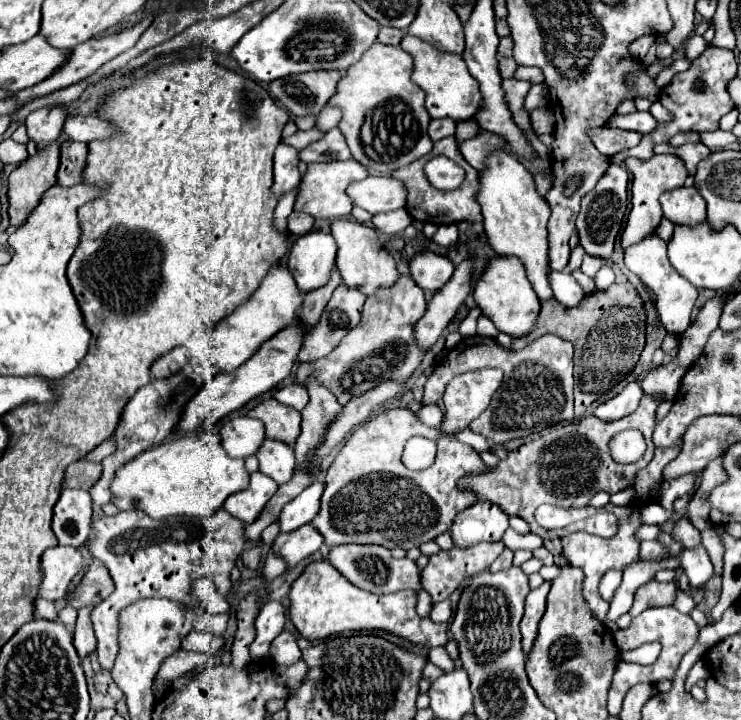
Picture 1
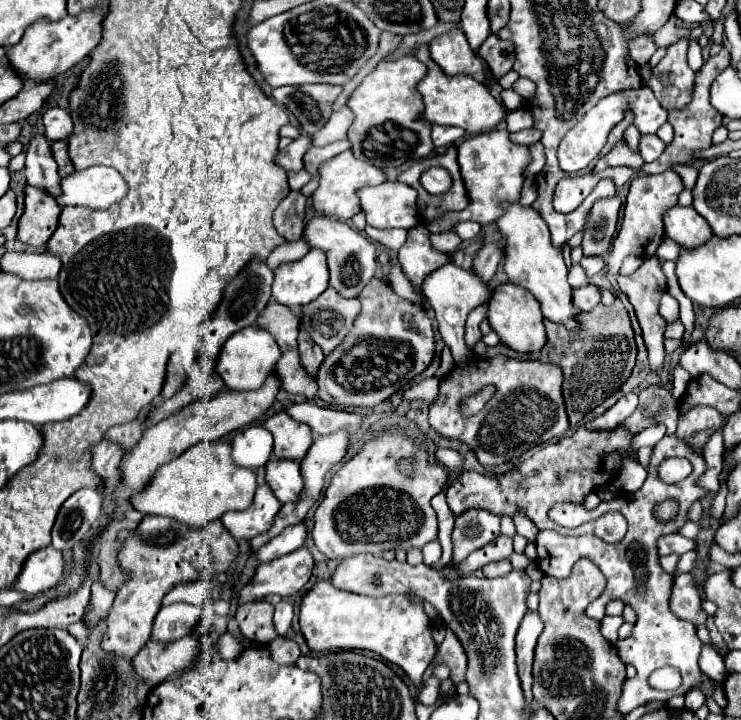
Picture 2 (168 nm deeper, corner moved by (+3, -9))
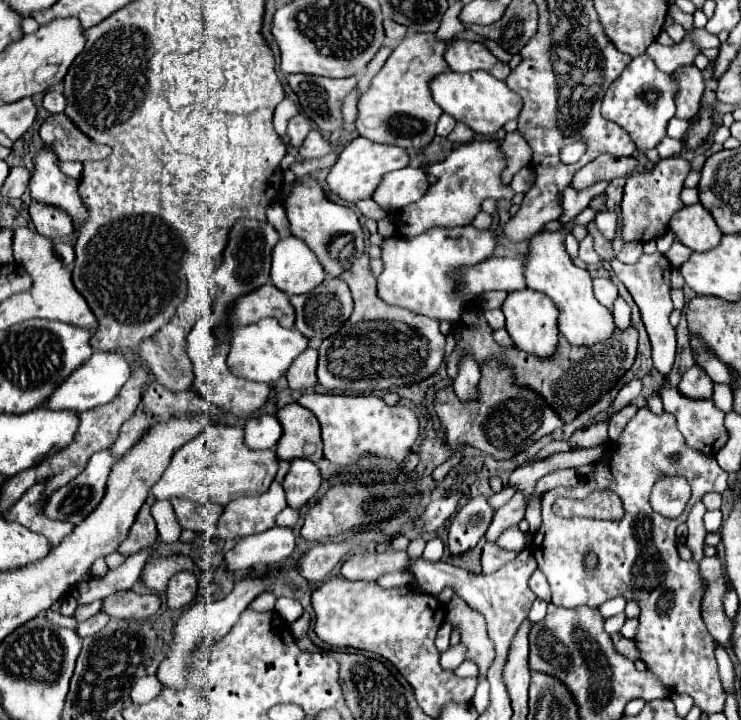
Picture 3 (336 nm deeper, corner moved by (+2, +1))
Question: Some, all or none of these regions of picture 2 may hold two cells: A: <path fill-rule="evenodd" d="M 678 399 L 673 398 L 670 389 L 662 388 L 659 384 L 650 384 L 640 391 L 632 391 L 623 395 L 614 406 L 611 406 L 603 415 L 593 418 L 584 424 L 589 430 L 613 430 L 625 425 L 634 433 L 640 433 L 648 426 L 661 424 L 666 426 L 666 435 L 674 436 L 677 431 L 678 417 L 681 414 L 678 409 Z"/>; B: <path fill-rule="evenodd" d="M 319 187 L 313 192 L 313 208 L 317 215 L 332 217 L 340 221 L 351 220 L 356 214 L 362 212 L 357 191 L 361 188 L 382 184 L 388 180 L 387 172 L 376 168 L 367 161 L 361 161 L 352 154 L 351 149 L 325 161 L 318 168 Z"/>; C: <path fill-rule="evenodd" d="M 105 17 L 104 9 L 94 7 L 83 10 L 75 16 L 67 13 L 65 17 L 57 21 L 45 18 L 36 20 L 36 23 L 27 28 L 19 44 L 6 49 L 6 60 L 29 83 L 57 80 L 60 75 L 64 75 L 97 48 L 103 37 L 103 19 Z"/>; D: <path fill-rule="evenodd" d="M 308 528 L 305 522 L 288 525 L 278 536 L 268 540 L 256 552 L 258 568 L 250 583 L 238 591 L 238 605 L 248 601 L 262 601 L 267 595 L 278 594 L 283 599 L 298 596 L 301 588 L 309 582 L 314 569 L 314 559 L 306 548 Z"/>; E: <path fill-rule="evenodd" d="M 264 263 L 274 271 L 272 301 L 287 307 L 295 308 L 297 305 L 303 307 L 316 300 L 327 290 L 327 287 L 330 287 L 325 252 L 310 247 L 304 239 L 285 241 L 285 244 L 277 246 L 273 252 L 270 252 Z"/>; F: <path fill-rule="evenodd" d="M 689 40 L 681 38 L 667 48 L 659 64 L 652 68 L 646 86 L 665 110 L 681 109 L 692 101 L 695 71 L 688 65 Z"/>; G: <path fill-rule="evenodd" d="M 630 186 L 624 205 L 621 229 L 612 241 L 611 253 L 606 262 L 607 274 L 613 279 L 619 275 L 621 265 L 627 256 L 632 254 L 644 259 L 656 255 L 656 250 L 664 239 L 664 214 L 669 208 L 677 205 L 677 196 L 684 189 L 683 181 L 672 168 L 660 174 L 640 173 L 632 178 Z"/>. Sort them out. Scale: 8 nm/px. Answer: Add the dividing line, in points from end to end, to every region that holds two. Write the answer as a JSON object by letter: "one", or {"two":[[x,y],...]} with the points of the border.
{"A":{"two":[[637,391],[637,406],[624,424]]},"B":"one","C":"one","D":{"two":[[303,545],[275,559],[259,563]]},"E":{"two":[[310,247],[301,257],[294,261],[282,263],[274,271]]},"F":"one","G":"one"}

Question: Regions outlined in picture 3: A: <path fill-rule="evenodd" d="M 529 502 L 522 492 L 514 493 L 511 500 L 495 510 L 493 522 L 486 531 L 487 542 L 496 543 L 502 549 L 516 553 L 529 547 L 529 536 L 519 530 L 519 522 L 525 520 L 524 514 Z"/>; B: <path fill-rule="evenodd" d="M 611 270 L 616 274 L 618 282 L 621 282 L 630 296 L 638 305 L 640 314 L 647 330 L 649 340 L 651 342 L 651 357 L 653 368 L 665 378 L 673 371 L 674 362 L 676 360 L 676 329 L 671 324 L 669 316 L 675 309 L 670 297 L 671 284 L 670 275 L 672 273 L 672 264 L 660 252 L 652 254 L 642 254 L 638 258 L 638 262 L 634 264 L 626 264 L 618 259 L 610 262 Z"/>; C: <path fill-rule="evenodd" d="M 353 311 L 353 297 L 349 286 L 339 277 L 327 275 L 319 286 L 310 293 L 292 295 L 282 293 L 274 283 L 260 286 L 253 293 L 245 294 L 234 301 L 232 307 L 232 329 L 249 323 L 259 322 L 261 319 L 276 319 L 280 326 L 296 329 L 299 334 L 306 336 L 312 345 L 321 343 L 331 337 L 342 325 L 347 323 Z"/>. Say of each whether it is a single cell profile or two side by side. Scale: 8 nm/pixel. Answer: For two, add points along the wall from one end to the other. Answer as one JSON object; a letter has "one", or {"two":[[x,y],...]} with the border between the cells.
{"A":{"two":[[518,525],[512,525],[504,529],[497,536],[495,542]]},"B":"one","C":{"two":[[289,297],[289,302],[294,310],[295,328]]}}

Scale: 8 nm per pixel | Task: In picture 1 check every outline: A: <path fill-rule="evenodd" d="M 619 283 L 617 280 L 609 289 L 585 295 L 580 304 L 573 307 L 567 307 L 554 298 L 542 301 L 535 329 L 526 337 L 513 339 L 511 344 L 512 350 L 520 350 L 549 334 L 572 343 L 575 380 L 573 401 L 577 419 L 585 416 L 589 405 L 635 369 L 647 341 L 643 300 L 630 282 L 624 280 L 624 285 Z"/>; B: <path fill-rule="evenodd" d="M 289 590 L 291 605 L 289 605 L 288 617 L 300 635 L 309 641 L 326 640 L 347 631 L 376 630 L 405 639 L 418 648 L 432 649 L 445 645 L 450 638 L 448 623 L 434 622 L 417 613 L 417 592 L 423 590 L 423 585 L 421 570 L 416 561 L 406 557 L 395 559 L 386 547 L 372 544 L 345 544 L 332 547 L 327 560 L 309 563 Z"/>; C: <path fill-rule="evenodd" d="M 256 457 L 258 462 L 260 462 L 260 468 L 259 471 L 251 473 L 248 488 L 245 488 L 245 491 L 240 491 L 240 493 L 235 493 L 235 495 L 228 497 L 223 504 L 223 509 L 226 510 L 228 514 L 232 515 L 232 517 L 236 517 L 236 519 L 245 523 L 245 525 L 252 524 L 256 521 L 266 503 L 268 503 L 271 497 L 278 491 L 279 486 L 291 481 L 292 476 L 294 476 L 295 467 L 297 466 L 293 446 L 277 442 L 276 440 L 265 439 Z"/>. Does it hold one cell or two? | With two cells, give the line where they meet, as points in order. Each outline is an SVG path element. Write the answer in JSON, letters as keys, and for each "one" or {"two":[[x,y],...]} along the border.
{"A":"one","B":{"two":[[326,560],[353,584],[370,592],[387,593],[403,588],[411,588],[417,591]]},"C":{"two":[[259,472],[266,474],[278,486]]}}

